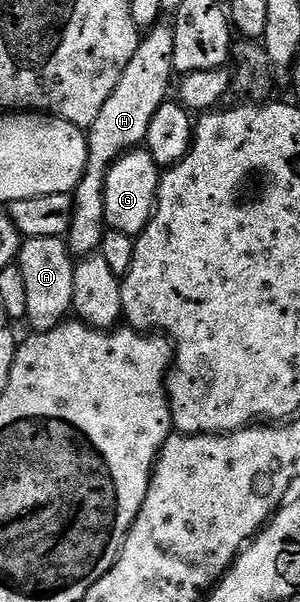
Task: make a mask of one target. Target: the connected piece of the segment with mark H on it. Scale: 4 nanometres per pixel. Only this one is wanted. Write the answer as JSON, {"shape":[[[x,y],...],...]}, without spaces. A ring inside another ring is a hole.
{"shape":[[[170,24],[153,26],[145,37],[139,41],[136,48],[136,56],[132,56],[132,60],[128,60],[128,68],[124,68],[124,76],[120,76],[120,84],[116,84],[116,88],[112,92],[112,96],[108,96],[108,101],[104,104],[104,108],[100,108],[100,116],[96,116],[96,120],[88,128],[86,171],[78,187],[72,191],[74,196],[74,215],[72,216],[72,224],[70,225],[70,233],[68,235],[68,245],[71,254],[85,256],[95,253],[101,247],[106,220],[104,216],[104,196],[102,195],[104,184],[106,183],[106,174],[110,171],[110,165],[118,159],[118,155],[141,147],[145,143],[148,136],[148,128],[152,123],[152,118],[156,115],[156,110],[168,100],[169,94],[166,93],[169,90],[171,93],[172,90],[170,77],[175,77],[175,74],[174,27]]]}

